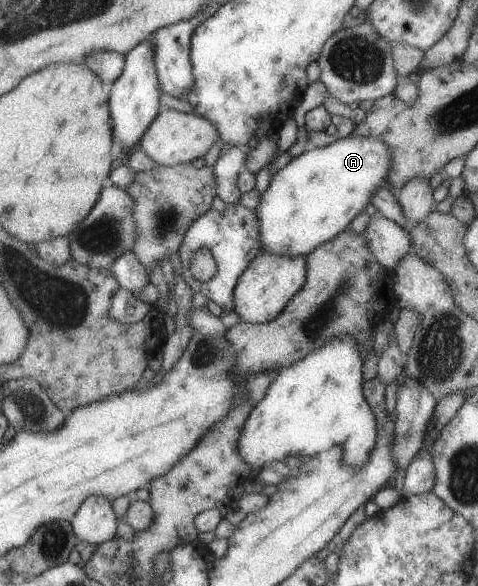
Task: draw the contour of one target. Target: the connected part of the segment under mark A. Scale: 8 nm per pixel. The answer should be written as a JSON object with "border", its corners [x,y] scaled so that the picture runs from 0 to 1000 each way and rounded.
{"border":[[[728,230],[682,251],[663,251],[605,275],[600,283],[573,294],[565,316],[546,329],[542,348],[531,355],[540,387],[546,430],[594,439],[638,439],[667,418],[688,413],[726,386],[774,346],[780,326],[810,317],[820,270],[814,249],[780,234]]]}

